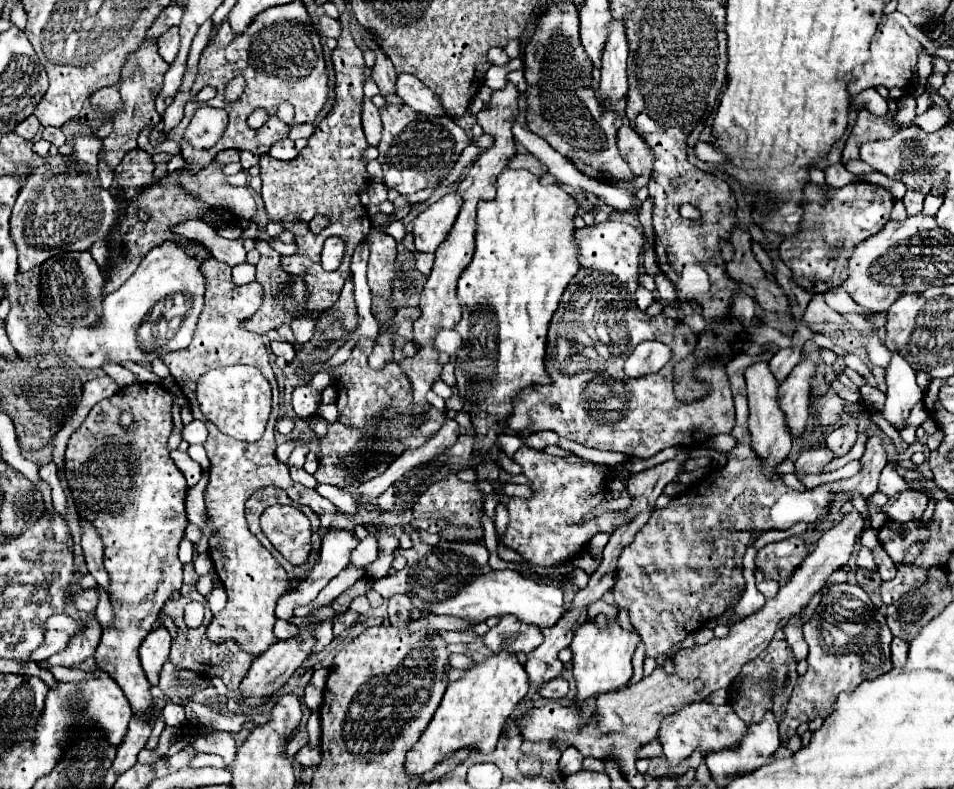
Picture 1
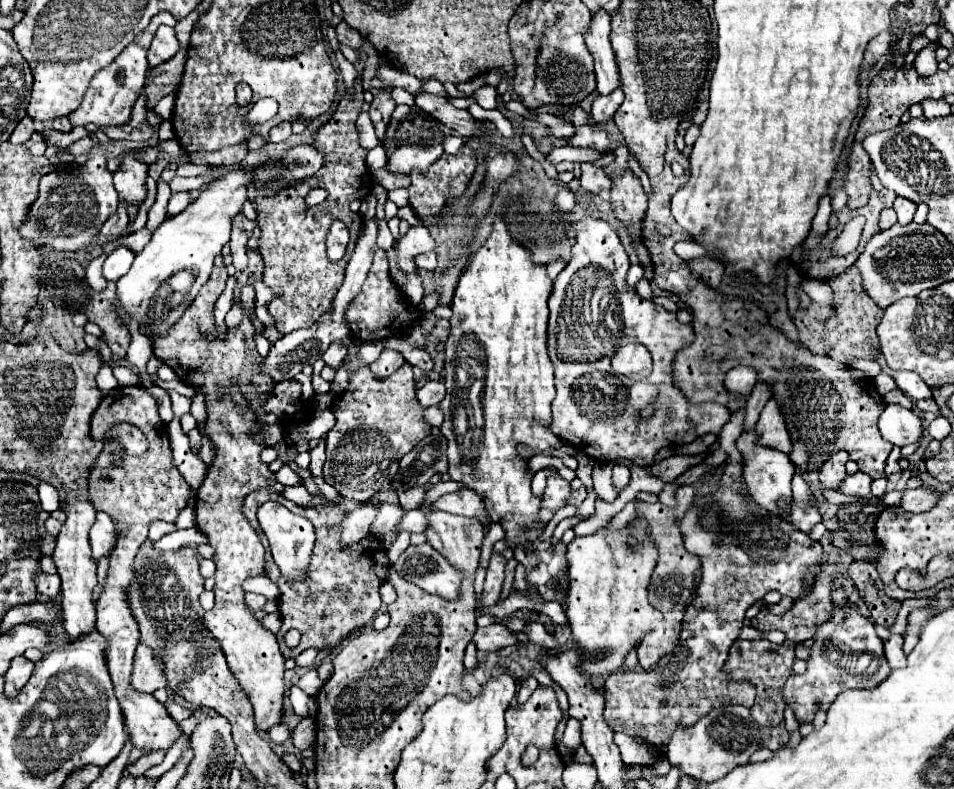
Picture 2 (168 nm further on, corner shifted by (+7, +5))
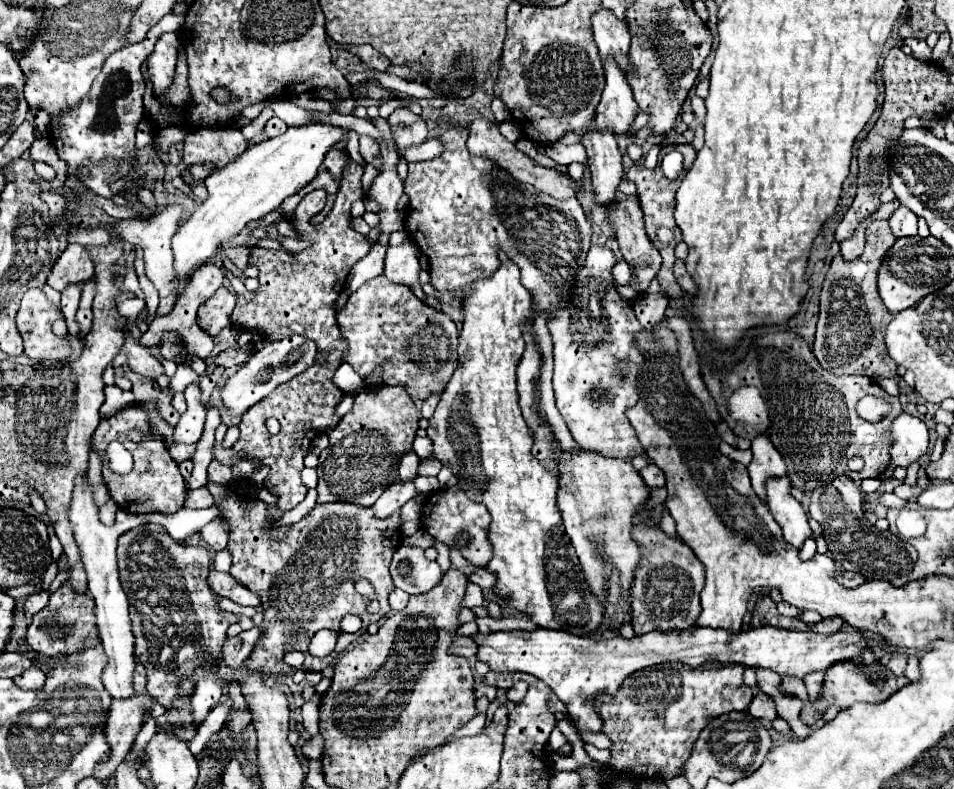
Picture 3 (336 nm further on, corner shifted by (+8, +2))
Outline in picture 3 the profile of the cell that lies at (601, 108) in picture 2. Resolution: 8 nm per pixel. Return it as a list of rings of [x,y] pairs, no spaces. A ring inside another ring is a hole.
[[[590,129],[580,141],[588,153],[588,167],[592,171],[592,185],[596,203],[608,205],[616,197],[616,187],[622,179],[622,153],[616,135],[610,129]]]

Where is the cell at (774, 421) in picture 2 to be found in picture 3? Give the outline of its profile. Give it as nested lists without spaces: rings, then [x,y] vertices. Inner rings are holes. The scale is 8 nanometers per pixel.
[[[764,433],[754,437],[750,449],[752,449],[752,455],[754,455],[750,465],[748,465],[750,481],[752,481],[756,495],[760,495],[760,499],[764,501],[764,477],[784,475],[786,465],[784,465],[782,455],[778,453],[778,449],[772,445],[772,441]]]

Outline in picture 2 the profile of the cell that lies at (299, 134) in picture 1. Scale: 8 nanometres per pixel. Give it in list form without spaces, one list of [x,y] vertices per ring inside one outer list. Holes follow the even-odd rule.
[[[279,122],[269,132],[269,142],[285,142],[291,136],[291,122]]]

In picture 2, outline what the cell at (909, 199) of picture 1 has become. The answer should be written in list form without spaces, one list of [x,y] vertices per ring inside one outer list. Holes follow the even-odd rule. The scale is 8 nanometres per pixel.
[[[899,196],[899,198],[895,200],[893,208],[895,208],[897,216],[899,216],[899,220],[897,220],[899,224],[909,224],[909,222],[913,222],[913,216],[915,216],[915,210],[917,210],[917,204],[915,204],[915,202]]]

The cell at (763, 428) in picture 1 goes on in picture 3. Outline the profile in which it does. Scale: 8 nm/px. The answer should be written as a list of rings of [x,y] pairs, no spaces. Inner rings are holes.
[[[770,477],[766,481],[766,505],[774,515],[776,523],[782,527],[784,539],[800,549],[804,539],[812,535],[808,525],[808,515],[802,505],[790,495],[792,483],[788,477]]]

